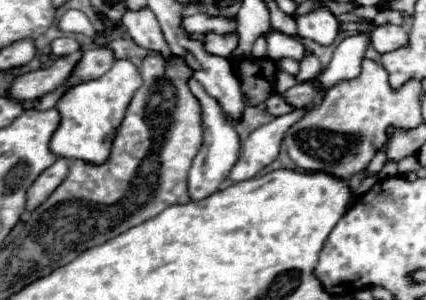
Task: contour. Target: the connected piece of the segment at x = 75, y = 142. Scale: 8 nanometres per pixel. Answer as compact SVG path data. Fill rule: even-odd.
M116 60L116 64L100 78L70 86L56 102L62 122L52 136L50 142L52 152L56 156L66 156L74 160L76 158L90 160L92 164L100 164L108 160L110 144L118 130L118 124L122 124L126 108L140 86L142 86L140 72L130 60Z

